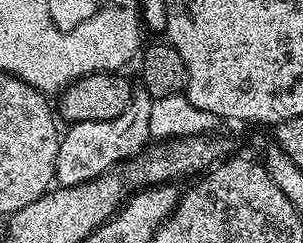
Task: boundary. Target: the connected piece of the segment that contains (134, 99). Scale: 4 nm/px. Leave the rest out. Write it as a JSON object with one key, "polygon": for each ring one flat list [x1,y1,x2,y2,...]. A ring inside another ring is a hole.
{"polygon":[[137,89,132,92,127,109,123,109,119,117,107,121,83,121,72,124,68,128,70,131,66,135,64,132,63,138,57,144,56,182,62,187,86,183,144,152,151,139,149,126,153,102,146,91]]}

